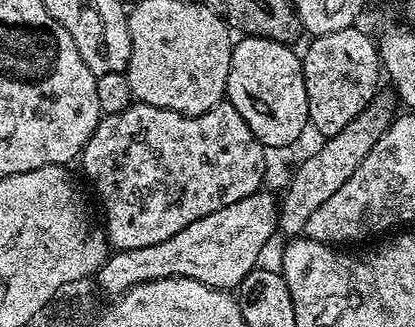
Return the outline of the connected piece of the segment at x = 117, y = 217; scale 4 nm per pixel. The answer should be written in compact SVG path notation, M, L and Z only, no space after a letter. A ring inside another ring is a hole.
M132 102L120 113L104 115L100 119L97 130L93 130L89 142L83 147L81 165L83 164L83 172L87 175L88 182L95 187L95 192L103 203L103 216L107 219L105 231L108 245L112 249L124 252L137 250L141 246L157 246L157 242L165 242L165 238L173 238L173 234L185 230L189 222L197 222L197 218L205 218L205 214L213 214L213 210L221 210L221 206L233 206L233 202L241 202L241 198L249 198L249 194L260 191L264 187L263 171L267 168L266 154L268 155L264 144L253 134L253 130L249 130L245 118L241 118L241 114L237 114L233 105L226 102L220 102L218 106L203 112L200 116L182 116L173 110Z

